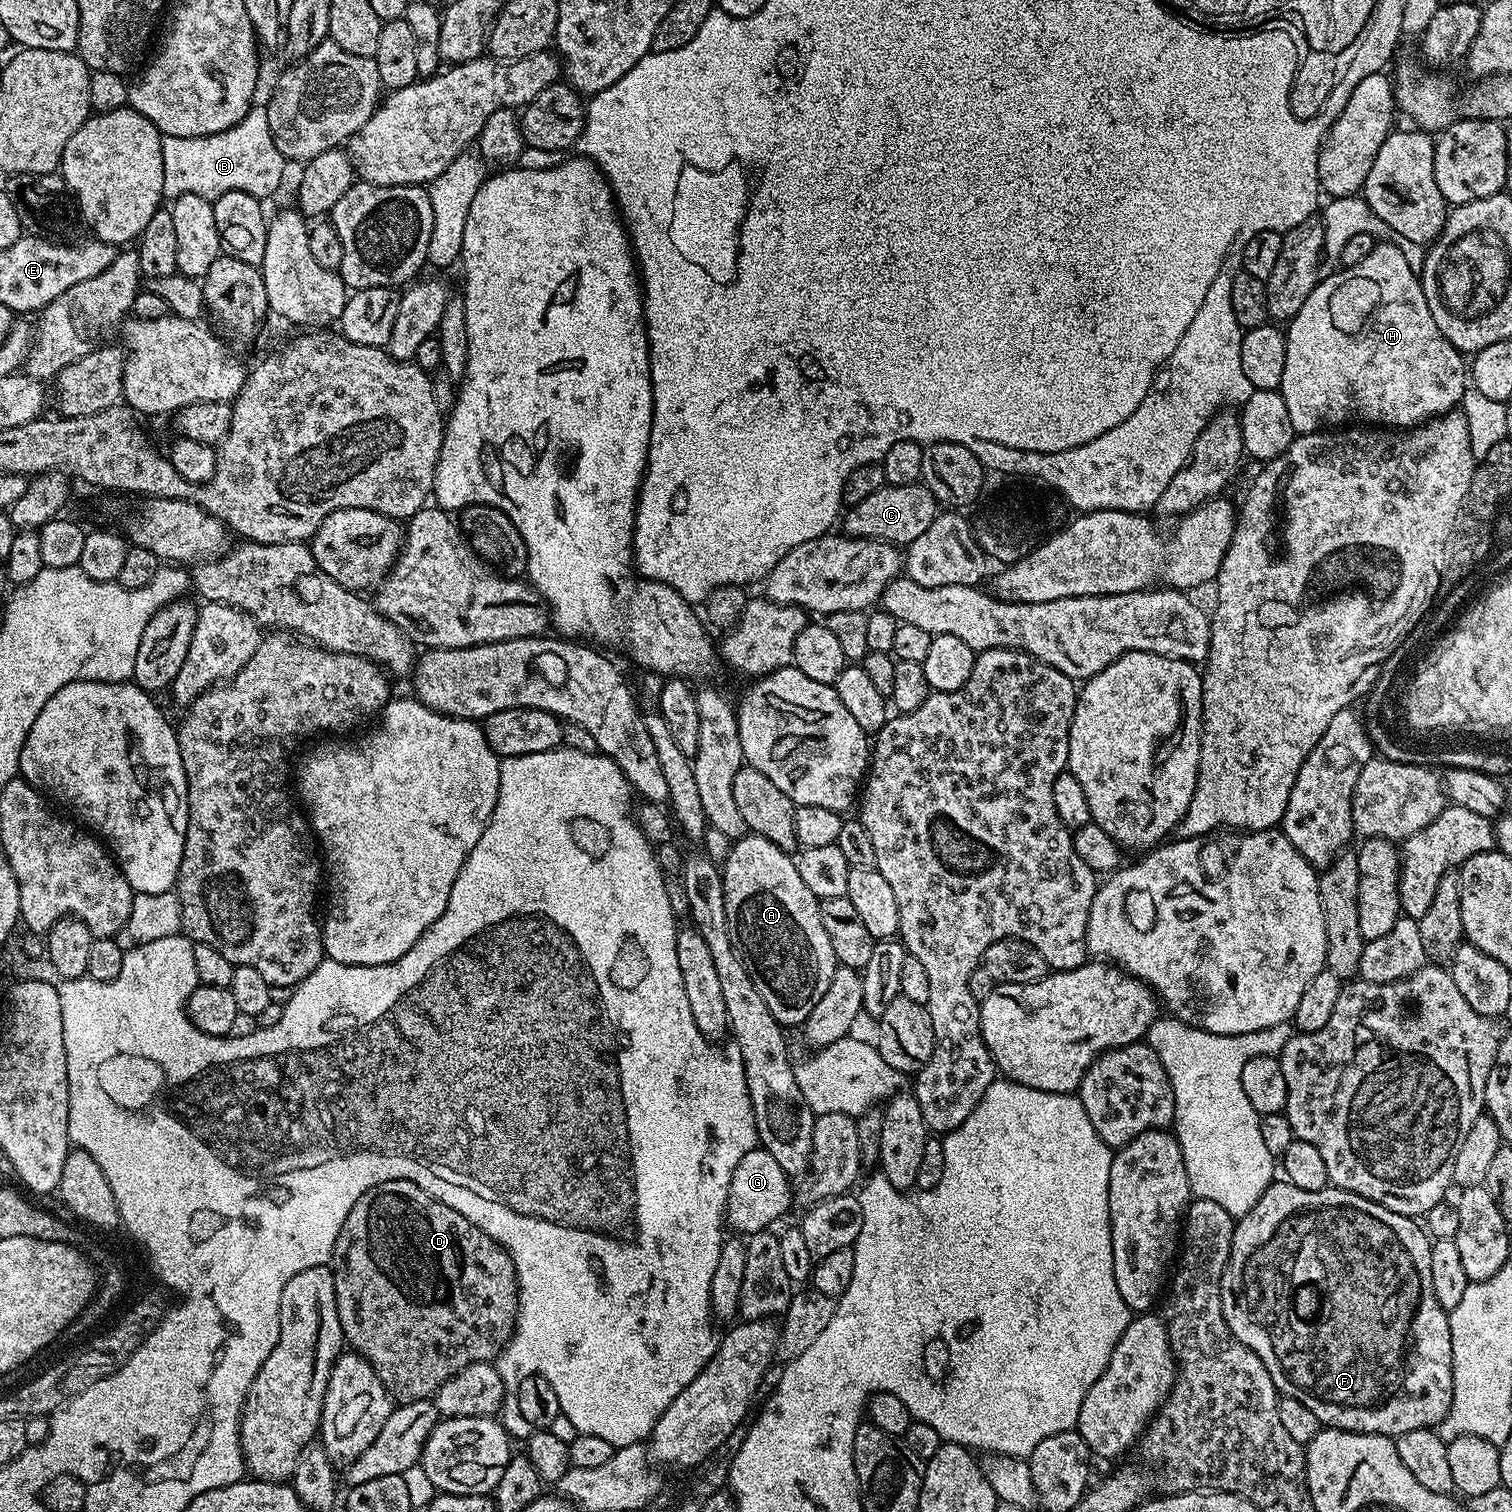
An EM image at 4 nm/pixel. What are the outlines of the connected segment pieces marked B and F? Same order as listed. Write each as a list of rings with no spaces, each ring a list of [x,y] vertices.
[[[254,104],[248,109],[240,122],[230,130],[219,131],[218,134],[179,138],[179,136],[161,137],[163,160],[163,194],[165,199],[173,200],[182,194],[198,194],[207,200],[215,201],[230,190],[242,190],[259,200],[266,200],[280,186],[284,170],[288,167],[281,151],[274,145],[273,134],[270,132],[269,114],[265,105]]]
[[[1273,1182],[1262,1194],[1262,1198],[1258,1198],[1258,1202],[1254,1202],[1254,1206],[1251,1210],[1249,1210],[1245,1216],[1239,1217],[1239,1219],[1235,1221],[1232,1229],[1230,1258],[1228,1259],[1226,1270],[1222,1274],[1222,1314],[1226,1318],[1226,1326],[1230,1326],[1234,1338],[1238,1338],[1238,1342],[1242,1342],[1242,1346],[1254,1350],[1254,1354],[1258,1354],[1258,1358],[1262,1358],[1262,1366],[1266,1366],[1266,1370],[1274,1382],[1277,1393],[1279,1393],[1280,1396],[1298,1398],[1298,1402],[1302,1402],[1302,1406],[1308,1407],[1308,1409],[1320,1419],[1321,1425],[1329,1428],[1342,1428],[1345,1432],[1365,1432],[1366,1434],[1374,1434],[1375,1436],[1391,1436],[1395,1438],[1402,1434],[1406,1434],[1410,1430],[1422,1430],[1423,1428],[1435,1429],[1443,1422],[1446,1418],[1446,1414],[1450,1410],[1452,1387],[1454,1386],[1454,1378],[1452,1377],[1452,1339],[1450,1338],[1450,1322],[1448,1321],[1448,1312],[1440,1305],[1438,1298],[1434,1298],[1434,1286],[1430,1282],[1430,1250],[1432,1249],[1432,1240],[1427,1231],[1425,1231],[1421,1225],[1419,1228],[1416,1224],[1419,1223],[1411,1216],[1403,1216],[1394,1210],[1386,1210],[1382,1206],[1378,1206],[1374,1202],[1362,1198],[1358,1194],[1347,1192],[1341,1188],[1329,1186],[1317,1192],[1311,1192],[1310,1190],[1298,1190],[1298,1186],[1294,1186],[1287,1182]]]

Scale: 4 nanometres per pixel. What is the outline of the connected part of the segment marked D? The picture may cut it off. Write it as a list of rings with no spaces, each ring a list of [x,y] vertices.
[[[409,1180],[382,1182],[378,1186],[366,1190],[366,1194],[362,1194],[362,1198],[358,1198],[358,1202],[354,1202],[354,1206],[350,1210],[350,1214],[346,1214],[346,1222],[342,1222],[342,1230],[334,1242],[330,1267],[334,1278],[338,1322],[342,1326],[342,1334],[347,1347],[366,1362],[370,1362],[374,1374],[378,1374],[378,1378],[384,1383],[384,1388],[388,1391],[389,1396],[400,1404],[409,1404],[415,1400],[435,1397],[442,1382],[454,1378],[454,1374],[458,1374],[458,1370],[471,1364],[495,1361],[504,1345],[508,1343],[512,1329],[516,1327],[518,1307],[516,1267],[512,1264],[512,1259],[508,1257],[506,1249],[496,1240],[492,1240],[488,1234],[478,1230],[478,1226],[474,1226],[474,1222],[462,1218],[462,1214],[458,1214],[458,1210],[438,1202],[430,1194],[426,1194],[426,1190],[422,1190]]]

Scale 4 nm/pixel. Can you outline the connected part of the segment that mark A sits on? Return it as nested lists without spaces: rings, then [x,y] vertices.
[[[755,834],[741,836],[733,843],[730,854],[724,859],[722,875],[726,894],[726,922],[730,926],[733,950],[738,958],[742,958],[746,974],[750,974],[754,987],[758,994],[762,994],[766,1006],[770,1006],[770,1014],[774,1014],[776,1021],[781,1026],[803,1025],[810,1010],[814,1010],[822,994],[829,989],[838,967],[834,946],[830,946],[830,938],[822,927],[820,901],[810,894],[806,882],[802,882],[795,859],[774,846],[774,842]]]

